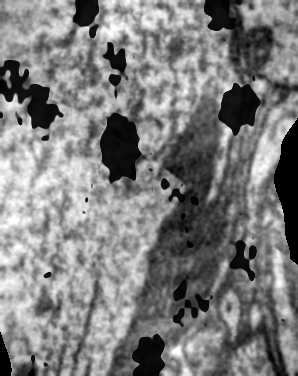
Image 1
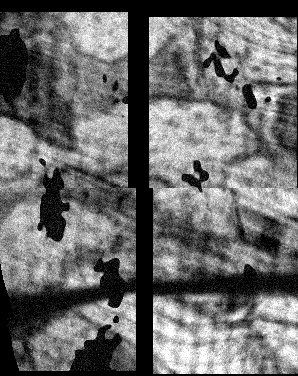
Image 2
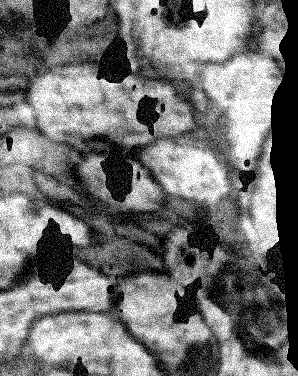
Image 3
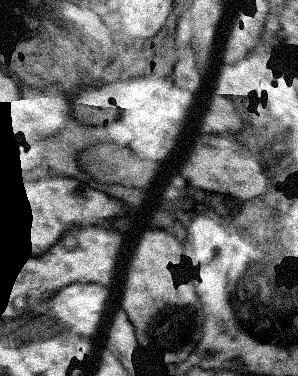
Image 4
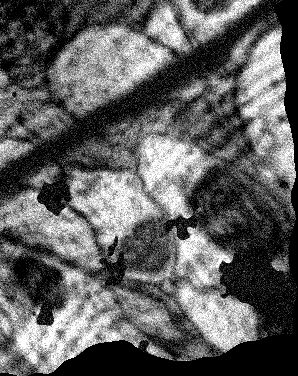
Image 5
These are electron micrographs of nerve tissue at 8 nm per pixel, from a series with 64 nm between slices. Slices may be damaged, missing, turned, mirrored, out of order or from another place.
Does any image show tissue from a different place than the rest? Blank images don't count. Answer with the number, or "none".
1

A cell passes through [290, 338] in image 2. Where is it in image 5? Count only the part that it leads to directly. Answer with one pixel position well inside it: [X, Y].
[228, 324]

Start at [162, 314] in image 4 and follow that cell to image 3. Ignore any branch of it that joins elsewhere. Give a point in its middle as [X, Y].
[160, 309]

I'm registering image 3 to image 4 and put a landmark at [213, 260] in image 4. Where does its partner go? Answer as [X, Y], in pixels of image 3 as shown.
[188, 268]

